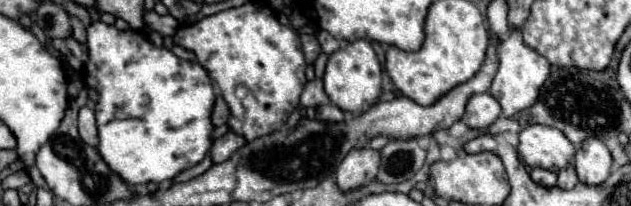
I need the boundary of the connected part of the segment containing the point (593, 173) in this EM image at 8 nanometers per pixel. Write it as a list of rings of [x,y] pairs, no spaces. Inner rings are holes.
[[[587,138],[575,154],[573,166],[577,170],[577,178],[583,184],[599,186],[611,174],[611,154],[603,140]]]

